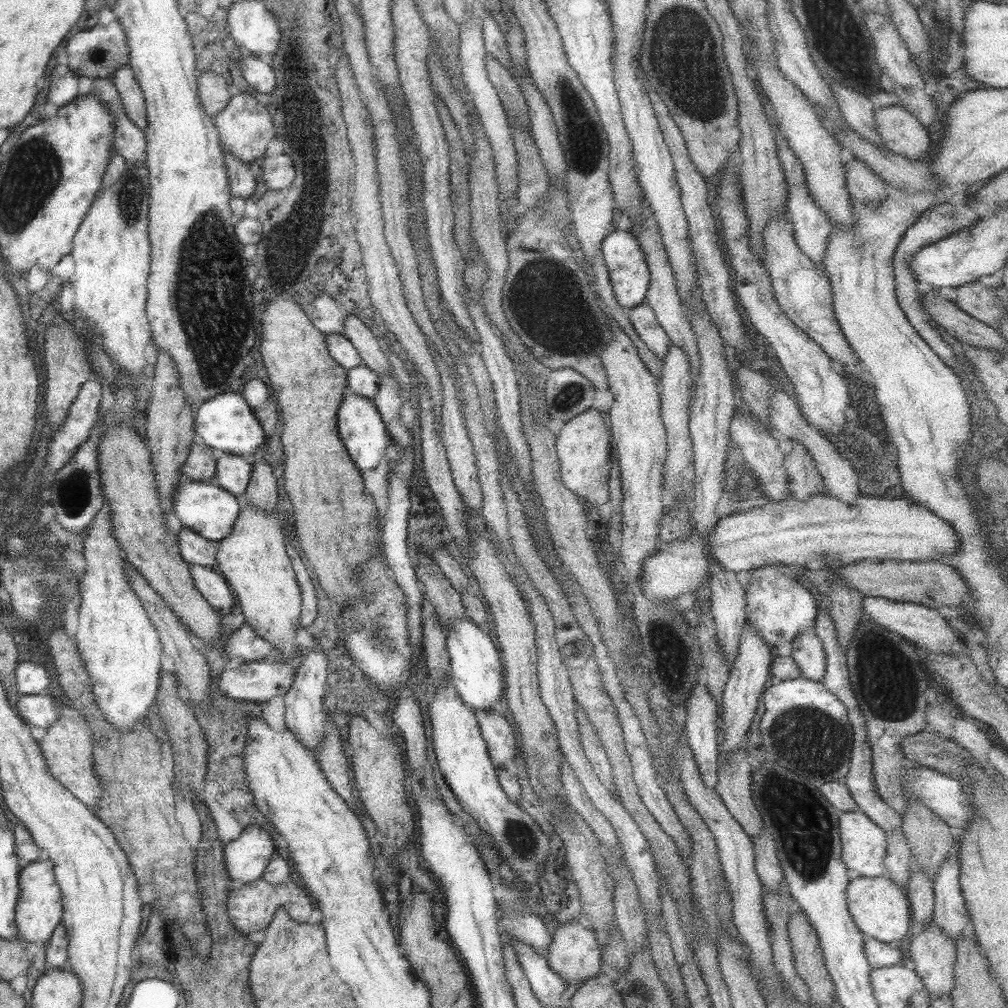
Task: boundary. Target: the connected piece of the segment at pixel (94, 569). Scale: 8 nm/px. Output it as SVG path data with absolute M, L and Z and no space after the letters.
M106 503L85 528L82 556L84 570L78 577L78 619L73 642L90 680L94 703L101 716L119 732L127 732L146 719L150 702L158 693L159 657L162 654L156 628L149 622L140 600L135 596L124 573L124 554L111 534L109 511Z

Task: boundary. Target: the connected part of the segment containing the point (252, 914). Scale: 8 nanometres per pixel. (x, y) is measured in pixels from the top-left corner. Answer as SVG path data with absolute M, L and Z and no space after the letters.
M260 879L241 886L239 890L230 891L226 898L226 915L230 923L235 930L245 935L256 930L263 930L279 907L284 908L289 918L292 918L295 922L305 923L315 905L305 888L299 888L291 880L287 880L287 883L271 885Z

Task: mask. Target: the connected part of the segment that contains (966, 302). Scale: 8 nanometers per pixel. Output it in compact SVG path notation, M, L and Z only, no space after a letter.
M973 281L957 286L953 294L953 304L982 324L997 328L998 320L1007 314L1007 302L996 288L985 288Z

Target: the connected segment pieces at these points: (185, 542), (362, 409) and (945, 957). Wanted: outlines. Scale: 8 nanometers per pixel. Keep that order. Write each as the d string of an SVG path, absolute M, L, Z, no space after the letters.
M181 527L176 534L176 545L181 560L210 567L215 563L218 541L208 541L191 529Z
M353 393L343 395L343 400L337 408L336 425L339 440L343 443L348 457L359 472L374 468L381 462L390 436L386 433L385 425L381 421L381 416L373 405L372 399Z
M933 923L924 924L923 928L910 924L908 942L908 954L915 964L914 971L921 979L924 989L929 993L931 1000L949 994L954 987L953 967L956 961L956 948L952 940L948 939Z

